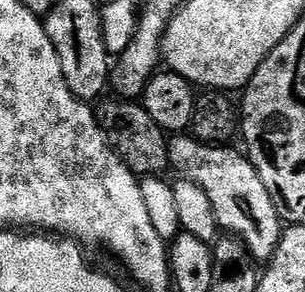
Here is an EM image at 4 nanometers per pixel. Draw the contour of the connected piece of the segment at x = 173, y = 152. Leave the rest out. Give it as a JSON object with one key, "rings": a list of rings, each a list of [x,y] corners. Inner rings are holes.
{"rings":[[[187,133],[176,134],[167,148],[170,166],[176,167],[180,176],[192,179],[201,185],[201,189],[205,189],[220,228],[240,239],[252,259],[271,260],[278,247],[281,220],[273,205],[273,197],[269,197],[269,189],[261,185],[261,177],[257,177],[257,169],[246,154],[242,150],[234,151],[231,145],[199,143]]]}

